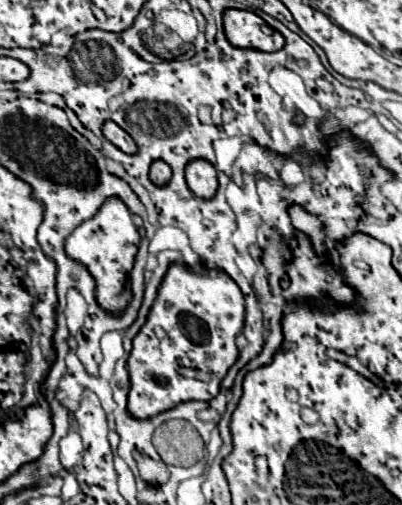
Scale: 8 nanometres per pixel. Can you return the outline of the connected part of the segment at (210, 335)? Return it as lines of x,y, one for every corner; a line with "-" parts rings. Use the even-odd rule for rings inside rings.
173,263
173,265
169,267
169,271
167,271
167,275
165,275
165,279
163,279
163,283
161,283
161,287
159,287
159,295
157,295
157,299
155,299
155,303
153,303
153,307
151,307
151,313
149,313
145,325
141,327
141,331
137,333
137,337
133,339
133,349
131,349
129,359
127,359
129,381
131,381
131,391
129,391
129,397
127,397
127,409
129,409
129,413
131,413
135,419
151,419
151,417
155,417
155,415
159,415
159,413
163,413
163,411
173,409
173,407
179,405
179,403
185,403
185,401
211,401
213,397
217,397
221,379
225,377
225,373
229,371
229,367
239,359
239,349
237,349
235,339
237,339
237,335
241,333
243,323
245,323
245,299
243,299
243,293
239,291
239,287
237,287
223,271
217,271
217,267
215,267
215,269
209,269
209,271
203,271
203,273
193,273
193,271
187,269
185,265
-
193,373
205,375
205,381
195,379

